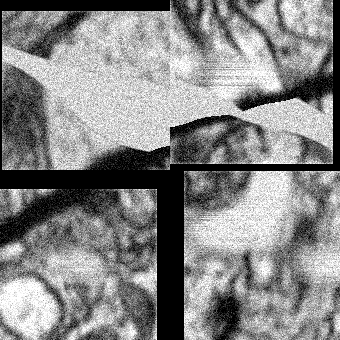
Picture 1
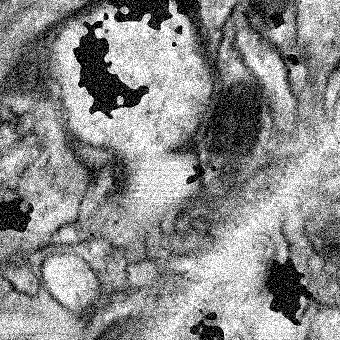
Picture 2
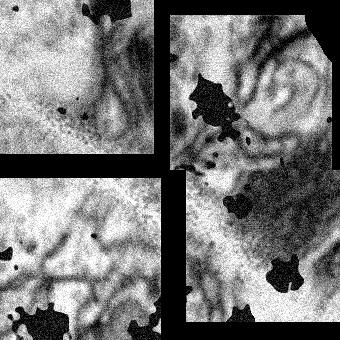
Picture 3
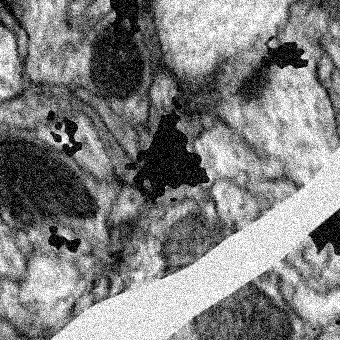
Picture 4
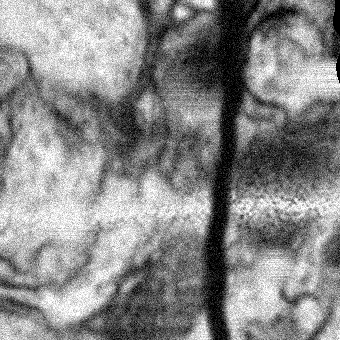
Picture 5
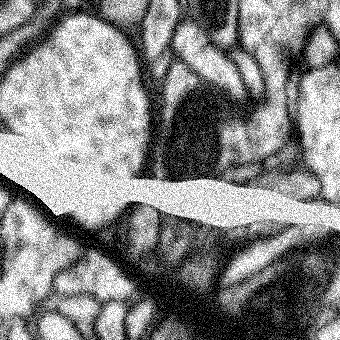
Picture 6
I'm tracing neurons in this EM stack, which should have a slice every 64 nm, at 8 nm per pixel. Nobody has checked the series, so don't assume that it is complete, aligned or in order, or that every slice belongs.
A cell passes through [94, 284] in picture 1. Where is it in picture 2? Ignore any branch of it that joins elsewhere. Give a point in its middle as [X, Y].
[135, 253]

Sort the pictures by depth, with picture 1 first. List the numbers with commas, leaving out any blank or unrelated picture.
1, 2, 6, 4, 5, 3

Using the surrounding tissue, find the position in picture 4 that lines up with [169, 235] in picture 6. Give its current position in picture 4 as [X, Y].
[136, 111]

